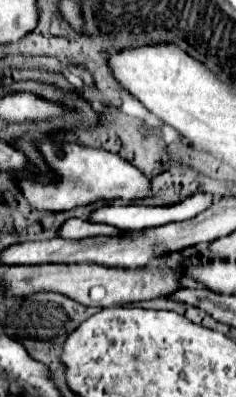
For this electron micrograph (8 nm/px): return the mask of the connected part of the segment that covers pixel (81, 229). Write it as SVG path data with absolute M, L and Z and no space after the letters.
M69 219L67 223L63 223L61 231L57 237L63 237L63 239L87 239L87 237L95 237L95 235L119 235L121 231L111 227L111 225L105 225L105 223L87 223L83 219Z

